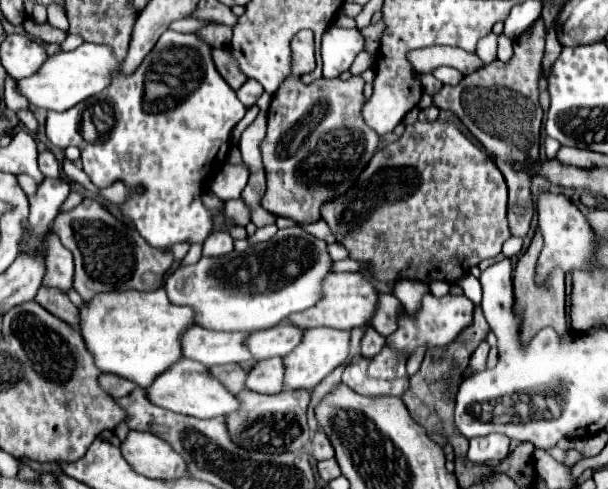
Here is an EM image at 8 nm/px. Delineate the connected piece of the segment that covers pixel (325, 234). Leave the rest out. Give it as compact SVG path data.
M317 220L317 224L301 224L301 228L305 228L309 234L317 236L319 240L325 240L327 244L335 242L335 236L333 236L333 232L329 230L329 226L325 224L325 220Z

